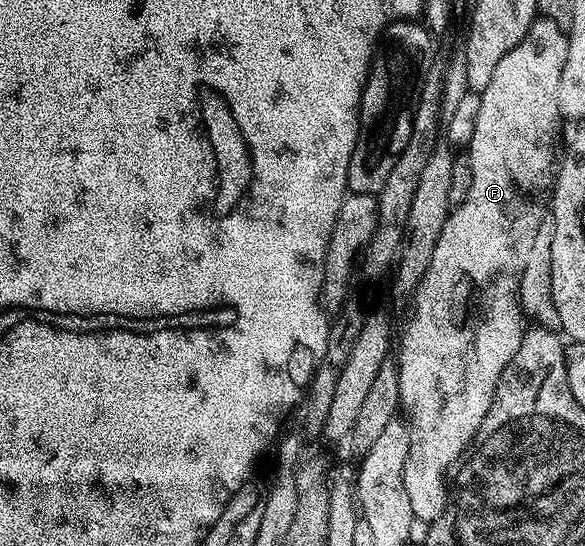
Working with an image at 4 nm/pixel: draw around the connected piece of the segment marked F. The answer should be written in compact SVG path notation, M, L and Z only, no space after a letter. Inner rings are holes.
M538 16L537 20L534 21L533 26L527 31L527 35L523 35L523 39L519 43L519 47L515 47L515 51L507 51L507 55L503 55L503 60L500 61L499 67L495 67L495 76L491 79L491 83L487 83L487 87L480 90L481 102L479 103L479 115L475 120L475 131L474 137L471 139L467 146L467 156L470 163L470 169L474 172L474 179L472 180L471 189L467 194L467 199L462 205L456 206L450 212L447 223L443 223L443 235L439 235L439 243L435 243L435 255L431 255L431 267L427 267L427 275L423 275L423 283L419 283L416 293L411 298L411 304L413 304L413 318L409 321L409 326L405 329L405 334L401 337L401 354L395 357L397 363L397 370L399 371L399 395L401 396L401 409L404 412L409 412L407 416L407 424L412 432L413 438L411 439L411 447L409 448L409 454L405 460L405 470L403 471L403 483L407 487L407 496L411 498L411 511L413 512L414 518L418 522L425 521L424 523L431 523L435 519L439 519L439 515L443 515L445 505L448 503L451 496L450 490L447 488L447 481L445 485L444 477L445 472L448 471L449 465L456 466L458 462L462 460L463 454L472 446L473 439L476 437L479 427L483 423L483 419L487 419L487 411L491 407L493 402L493 396L497 390L497 384L499 379L503 375L503 371L507 367L507 363L511 363L511 359L515 359L515 351L519 351L519 343L523 339L525 330L527 328L526 322L523 320L523 314L521 312L521 300L519 299L519 279L523 275L523 267L527 267L527 255L531 255L531 246L535 244L535 231L539 231L539 223L543 219L543 215L547 212L547 205L541 200L546 200L547 194L550 192L551 186L555 181L555 161L553 165L553 156L557 153L557 132L561 129L563 124L563 118L559 111L559 75L563 75L563 63L567 63L567 47L569 46L569 34L566 30L559 27L559 23L551 23L551 19L546 17Z

